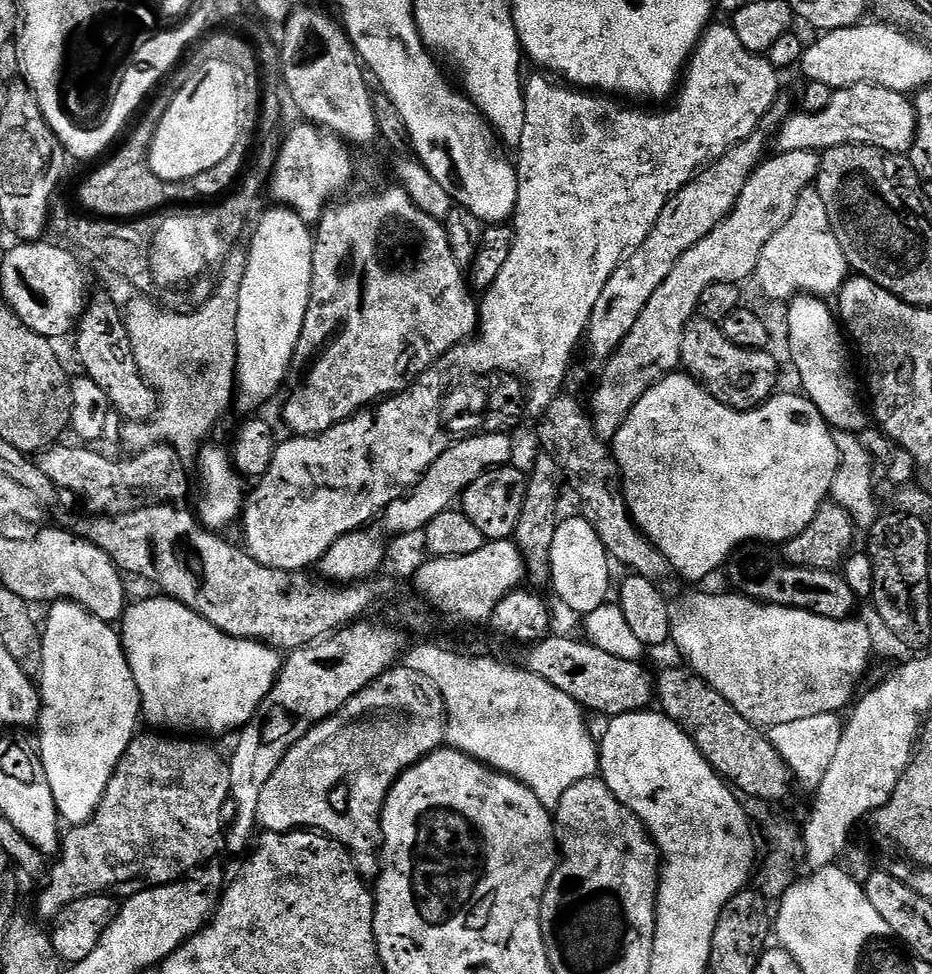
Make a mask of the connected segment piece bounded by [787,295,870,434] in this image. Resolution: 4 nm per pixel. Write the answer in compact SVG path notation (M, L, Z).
M803 295L796 296L787 305L792 364L800 375L803 395L814 402L826 423L840 434L860 434L870 424L870 416L865 405L864 408L860 405L860 396L852 381L852 368L848 365L849 345L845 333L833 309L828 309L824 304L827 303L821 297Z

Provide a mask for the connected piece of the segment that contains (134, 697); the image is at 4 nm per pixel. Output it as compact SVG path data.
M57 600L51 605L48 617L42 620L42 666L38 673L38 691L40 693L40 718L38 729L40 728L40 748L38 755L42 766L46 772L46 782L50 786L50 794L54 794L56 803L56 813L60 815L61 821L65 825L75 826L85 824L90 817L98 810L102 802L102 794L106 794L106 786L130 742L138 735L136 723L141 723L142 713L140 711L140 695L138 686L134 682L134 674L128 665L128 659L124 653L124 645L120 642L119 631L109 621L94 618L81 604L74 604L71 600Z

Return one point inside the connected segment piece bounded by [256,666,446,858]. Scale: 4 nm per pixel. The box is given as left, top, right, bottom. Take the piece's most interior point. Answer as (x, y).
(335, 780)

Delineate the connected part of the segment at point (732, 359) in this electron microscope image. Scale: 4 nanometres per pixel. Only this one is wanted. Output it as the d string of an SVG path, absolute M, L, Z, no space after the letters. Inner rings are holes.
M693 318L689 321L682 338L681 358L683 371L693 380L697 380L710 395L733 396L737 405L759 406L777 391L778 365L770 352L759 348L734 346L734 342L726 338L720 325L709 320Z

